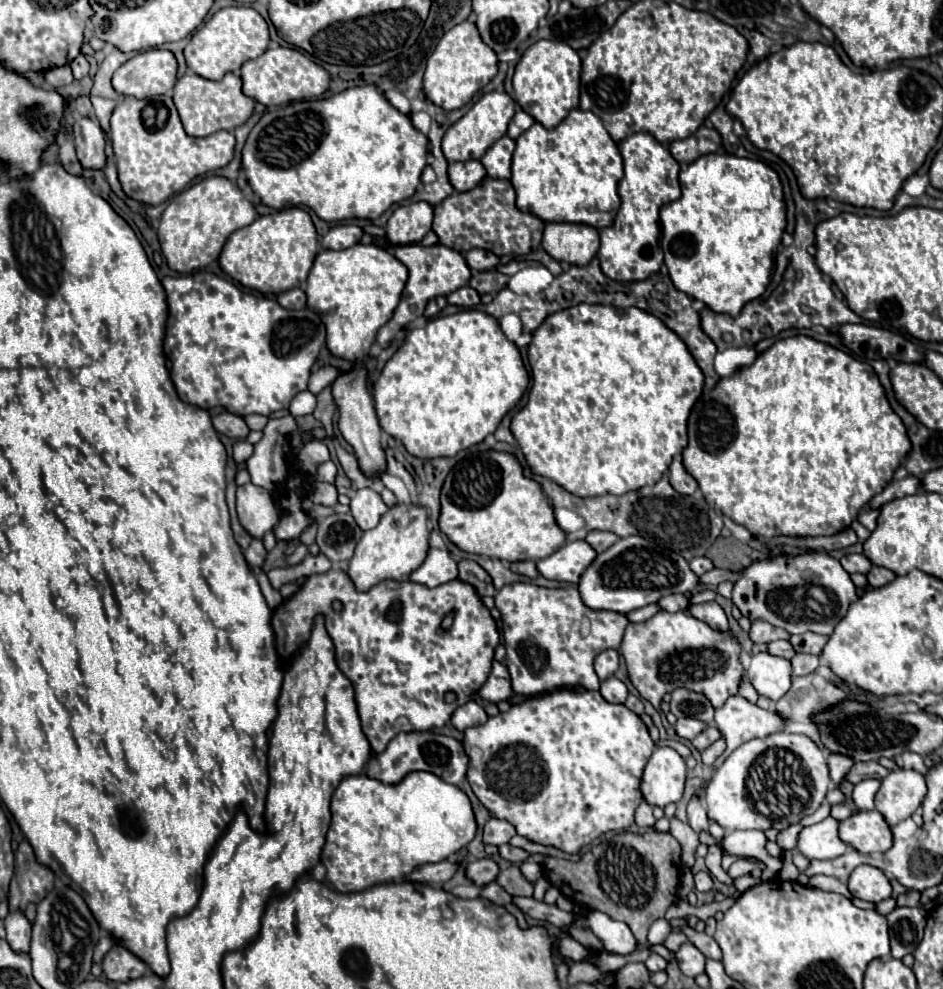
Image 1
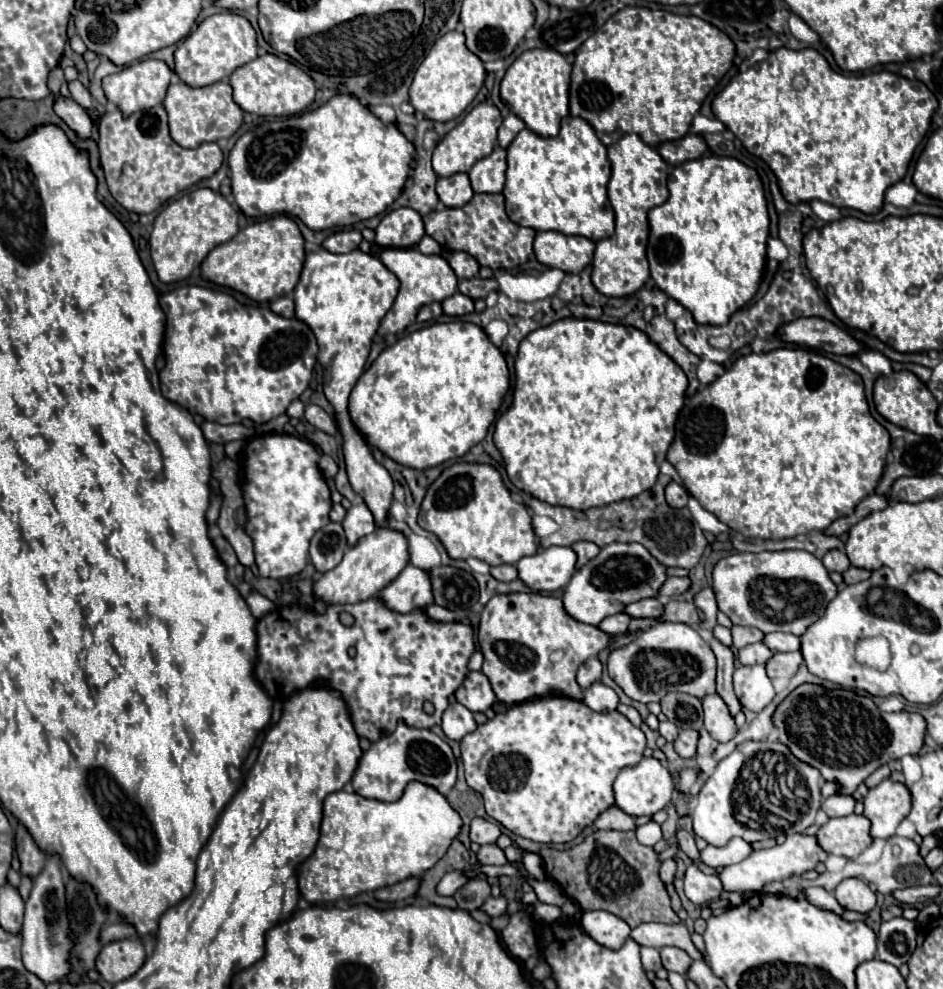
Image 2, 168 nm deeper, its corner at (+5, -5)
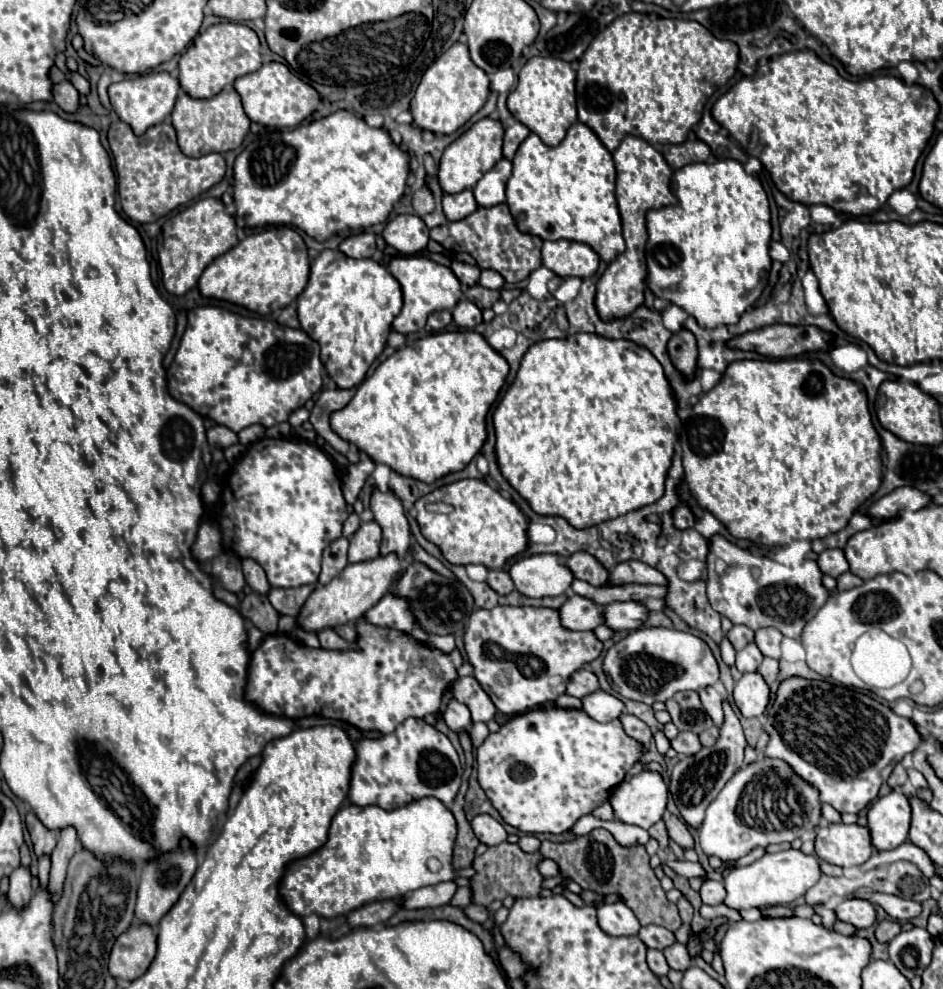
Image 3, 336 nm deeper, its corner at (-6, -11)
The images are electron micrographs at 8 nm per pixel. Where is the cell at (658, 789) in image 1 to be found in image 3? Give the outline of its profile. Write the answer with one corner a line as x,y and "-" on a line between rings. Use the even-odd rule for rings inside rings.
641,771
631,781
621,783
609,795
617,821
649,829
667,809
667,785
659,773

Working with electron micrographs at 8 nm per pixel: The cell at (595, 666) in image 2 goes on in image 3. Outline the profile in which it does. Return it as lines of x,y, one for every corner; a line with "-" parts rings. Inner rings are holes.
579,669
579,671
575,671
575,675
571,675
565,693
571,695
571,697
579,697
581,699
581,697
585,697
591,691
597,691
597,689
599,689
597,677
589,669

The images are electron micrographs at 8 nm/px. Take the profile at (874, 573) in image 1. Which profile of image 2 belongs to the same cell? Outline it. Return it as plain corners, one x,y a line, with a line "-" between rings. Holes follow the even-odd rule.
850,567
850,569
844,573
844,581
846,581
846,583
860,583
860,581
866,581
868,577
870,577
870,571
858,569
858,567

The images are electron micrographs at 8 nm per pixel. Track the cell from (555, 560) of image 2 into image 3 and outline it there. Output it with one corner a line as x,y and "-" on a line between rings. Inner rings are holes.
531,555
515,561
509,569
511,581
521,595
555,597
569,591
573,575
555,555

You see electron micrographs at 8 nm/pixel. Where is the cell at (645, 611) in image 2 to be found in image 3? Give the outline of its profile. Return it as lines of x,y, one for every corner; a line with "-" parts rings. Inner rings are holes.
635,601
625,603
609,603
601,609
603,623
613,631
635,631
643,627
647,619
647,611

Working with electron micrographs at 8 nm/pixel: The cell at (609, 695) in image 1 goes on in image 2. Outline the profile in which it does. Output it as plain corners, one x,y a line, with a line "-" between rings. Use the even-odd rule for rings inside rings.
596,683
596,685
590,685
586,691
584,691
584,699
582,699
588,707
592,707
594,711
598,713
606,713
606,711
614,711
618,707
618,695
614,689
606,687
604,683

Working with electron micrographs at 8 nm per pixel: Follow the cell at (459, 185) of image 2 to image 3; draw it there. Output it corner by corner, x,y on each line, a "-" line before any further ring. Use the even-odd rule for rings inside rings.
461,191
461,193
445,193
443,195
443,213
447,221
461,221
473,211
477,211
477,201
471,191

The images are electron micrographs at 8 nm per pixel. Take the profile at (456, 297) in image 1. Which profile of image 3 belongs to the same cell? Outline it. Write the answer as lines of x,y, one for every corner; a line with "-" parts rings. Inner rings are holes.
461,299
455,309
453,309
453,319
459,327
463,329
473,329
475,325
479,325
483,319
481,319
481,309
475,307
475,303
467,301
467,299

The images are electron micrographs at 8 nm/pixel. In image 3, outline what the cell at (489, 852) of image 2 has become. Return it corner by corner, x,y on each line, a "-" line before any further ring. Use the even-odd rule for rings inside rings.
499,843
493,847
487,847
487,851
481,857
473,859
475,875
471,877
471,903
487,907
493,901
505,899
505,897
537,897
541,893
543,875
539,873
539,861
543,855
539,851
525,853
519,845
513,843

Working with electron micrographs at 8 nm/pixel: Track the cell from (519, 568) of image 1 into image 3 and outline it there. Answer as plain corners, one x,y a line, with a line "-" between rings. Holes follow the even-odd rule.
489,571
487,585
493,591
497,591
499,595
509,595
513,591
513,583
511,583
511,577
507,575
507,571

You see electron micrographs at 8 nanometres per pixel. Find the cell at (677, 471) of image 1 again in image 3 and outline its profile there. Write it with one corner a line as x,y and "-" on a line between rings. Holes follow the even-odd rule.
679,505
679,507
675,507
675,511
673,511
673,525
677,527
677,529
691,529
693,525
695,525
695,519
693,519
693,515
691,515
691,511
687,511
687,507
683,507
683,505

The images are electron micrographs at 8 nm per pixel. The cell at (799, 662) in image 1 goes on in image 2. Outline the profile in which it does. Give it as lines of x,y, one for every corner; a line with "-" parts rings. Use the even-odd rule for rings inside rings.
798,651
796,653
774,653
772,661
768,661
766,667
768,667
768,675
772,679
778,679
778,677
790,679
796,675
796,671
802,663
804,663
804,659
802,659
802,653
798,653

